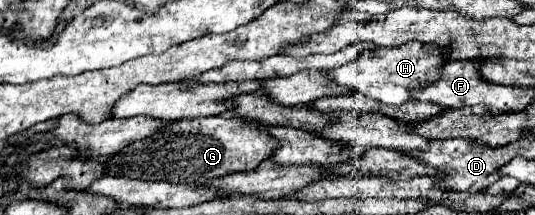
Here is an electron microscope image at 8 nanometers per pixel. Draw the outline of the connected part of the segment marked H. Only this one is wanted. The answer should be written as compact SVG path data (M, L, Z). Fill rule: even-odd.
M413 41L401 47L379 47L375 51L363 51L361 57L357 57L355 61L329 71L329 77L339 85L345 85L385 105L401 105L411 99L411 89L421 89L433 83L447 61L449 59L445 57L445 49L433 49L431 45L421 45Z

